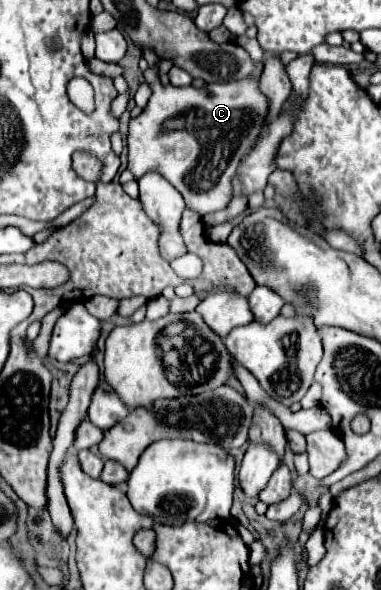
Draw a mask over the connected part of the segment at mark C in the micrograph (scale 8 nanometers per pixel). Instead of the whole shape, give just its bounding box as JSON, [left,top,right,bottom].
[127,67,269,215]

